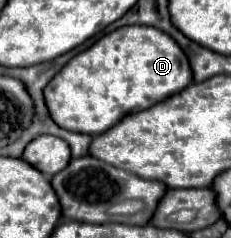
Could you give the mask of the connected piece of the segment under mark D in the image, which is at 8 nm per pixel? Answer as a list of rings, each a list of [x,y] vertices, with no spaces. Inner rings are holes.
[[[131,25],[103,35],[93,47],[73,57],[47,85],[45,97],[59,127],[85,135],[101,135],[123,117],[145,111],[193,83],[187,55],[173,37],[155,27]]]

